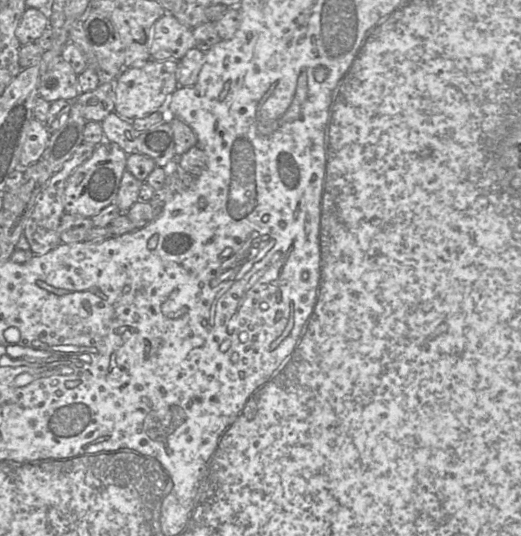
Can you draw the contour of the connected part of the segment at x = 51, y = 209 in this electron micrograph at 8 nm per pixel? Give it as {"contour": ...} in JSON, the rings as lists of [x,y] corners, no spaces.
{"contour":[[[83,142],[73,156],[63,165],[62,169],[53,174],[46,187],[39,196],[24,228],[30,250],[34,255],[45,255],[57,248],[61,243],[72,244],[85,241],[86,236],[94,227],[91,218],[65,213],[63,206],[63,194],[67,181],[72,172],[94,153],[97,145]]]}

